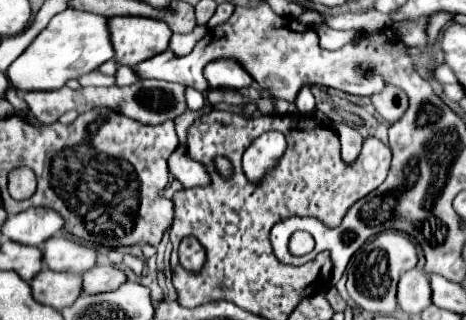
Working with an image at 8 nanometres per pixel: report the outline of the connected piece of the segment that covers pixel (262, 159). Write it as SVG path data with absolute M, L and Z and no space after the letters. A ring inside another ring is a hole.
M267 131L259 135L243 155L243 171L247 179L261 179L261 175L265 175L265 171L269 171L275 165L285 147L285 137L279 131Z

